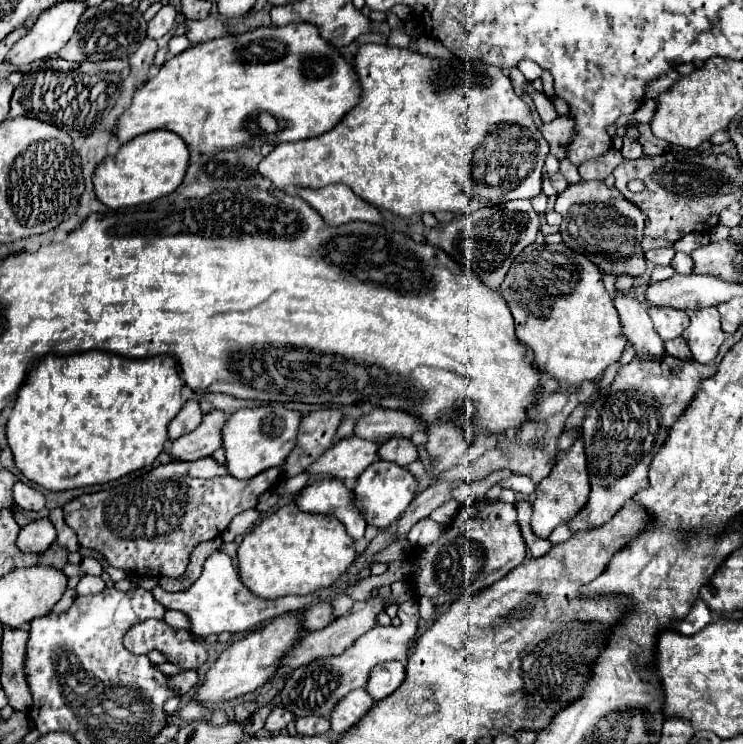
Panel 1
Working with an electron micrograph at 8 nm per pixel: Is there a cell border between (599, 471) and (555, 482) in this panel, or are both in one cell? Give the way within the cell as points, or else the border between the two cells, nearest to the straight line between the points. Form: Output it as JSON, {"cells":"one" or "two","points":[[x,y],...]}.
{"cells":"two","points":[[569,522],[588,502],[591,489],[587,468],[587,455],[585,454],[582,434]]}

